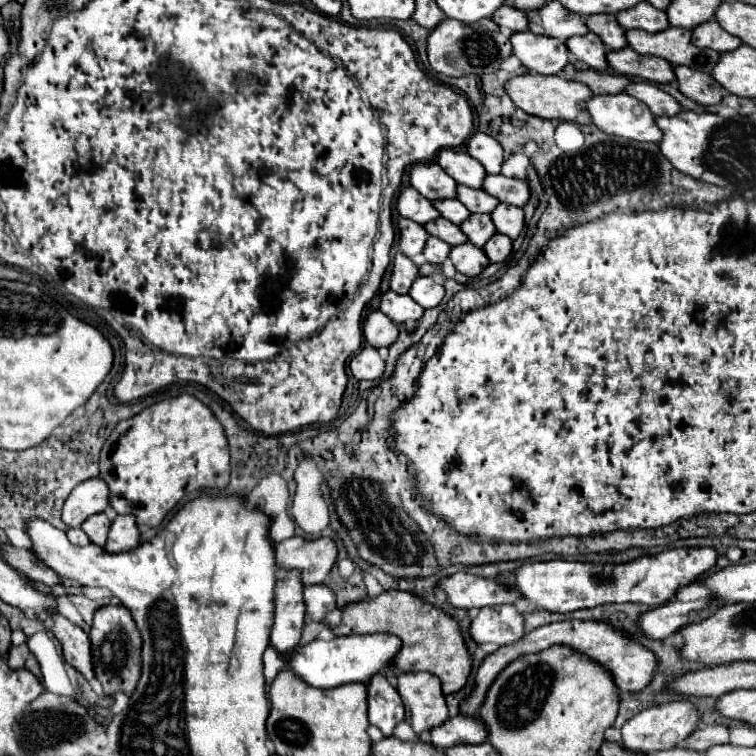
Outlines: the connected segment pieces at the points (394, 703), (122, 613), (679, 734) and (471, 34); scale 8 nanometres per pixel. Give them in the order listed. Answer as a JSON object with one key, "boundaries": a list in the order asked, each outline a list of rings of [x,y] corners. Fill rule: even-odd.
{"boundaries":[[[[373,677],[367,685],[369,723],[379,727],[385,737],[393,733],[393,727],[405,719],[405,709],[397,689],[389,685],[385,677]]],[[[105,605],[97,609],[93,615],[93,627],[89,631],[89,637],[95,675],[103,685],[105,695],[113,695],[117,689],[131,695],[141,677],[141,635],[135,627],[129,609],[123,605]]],[[[685,699],[671,701],[671,703],[665,703],[665,705],[657,705],[657,707],[641,711],[639,715],[629,719],[621,727],[621,733],[623,733],[621,747],[627,749],[627,751],[633,751],[633,753],[641,753],[641,755],[661,751],[661,749],[681,747],[685,743],[685,739],[697,729],[697,723],[699,723],[697,709]]],[[[443,19],[427,41],[427,55],[429,65],[443,75],[449,77],[463,77],[463,75],[481,75],[481,73],[495,73],[501,69],[501,63],[513,53],[509,45],[509,37],[501,33],[493,19],[481,19],[473,25],[465,25],[463,21]]]]}

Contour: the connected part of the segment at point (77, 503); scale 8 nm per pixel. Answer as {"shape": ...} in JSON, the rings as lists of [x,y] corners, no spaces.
{"shape":[[[93,477],[77,485],[65,505],[63,505],[63,521],[69,527],[79,527],[87,517],[101,513],[109,507],[109,487],[101,477]]]}

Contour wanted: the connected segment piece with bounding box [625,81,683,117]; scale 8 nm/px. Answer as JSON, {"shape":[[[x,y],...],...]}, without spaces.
{"shape":[[[637,81],[637,83],[629,85],[625,93],[643,101],[657,117],[659,115],[677,115],[683,111],[683,107],[679,105],[677,99],[673,99],[669,93],[665,93],[663,89],[659,89],[653,83],[647,83],[647,81]]]}

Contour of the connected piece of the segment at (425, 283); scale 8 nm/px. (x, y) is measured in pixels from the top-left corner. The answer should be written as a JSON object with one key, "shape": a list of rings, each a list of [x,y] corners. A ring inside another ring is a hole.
{"shape":[[[419,275],[411,289],[409,289],[409,295],[423,307],[423,309],[429,309],[429,307],[437,307],[441,303],[441,299],[445,297],[445,287],[441,283],[435,283],[433,277],[425,277],[425,275]]]}

